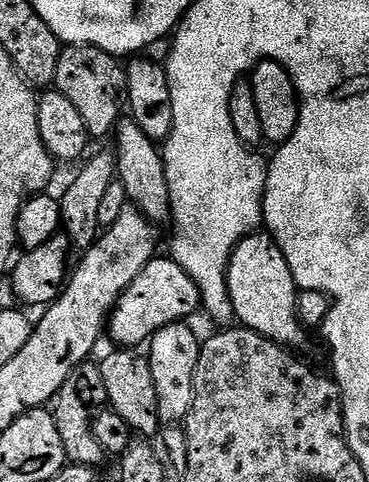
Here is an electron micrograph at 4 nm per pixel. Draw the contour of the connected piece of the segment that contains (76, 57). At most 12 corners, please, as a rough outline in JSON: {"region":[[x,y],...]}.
{"region":[[66,46],[53,83],[94,140],[116,128],[125,69],[98,47]]}

